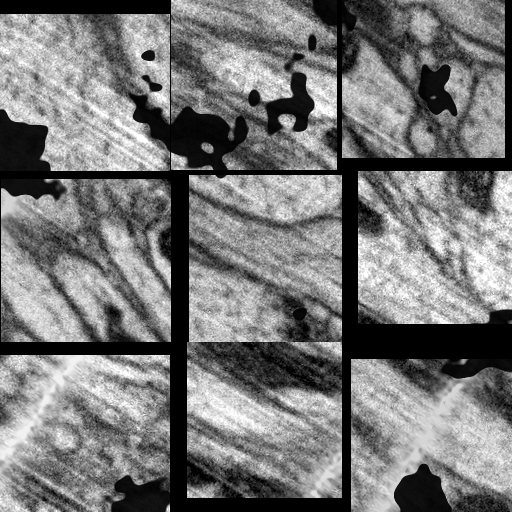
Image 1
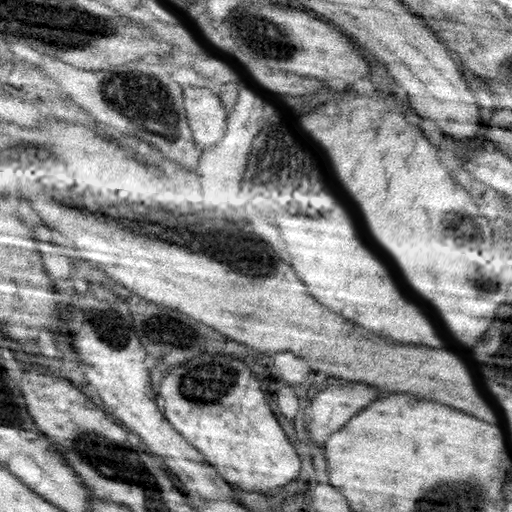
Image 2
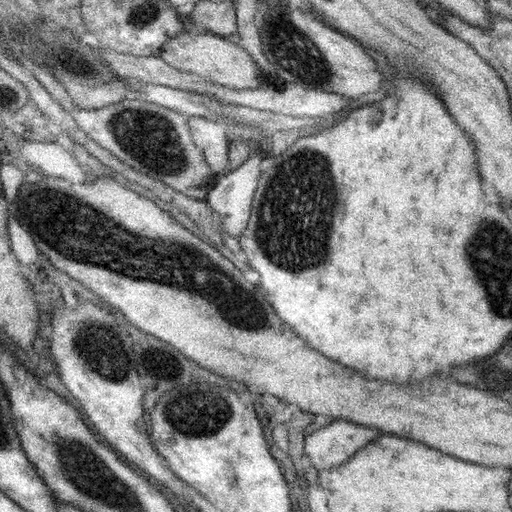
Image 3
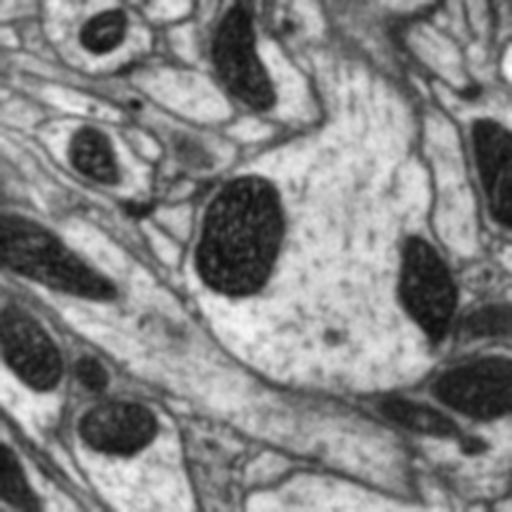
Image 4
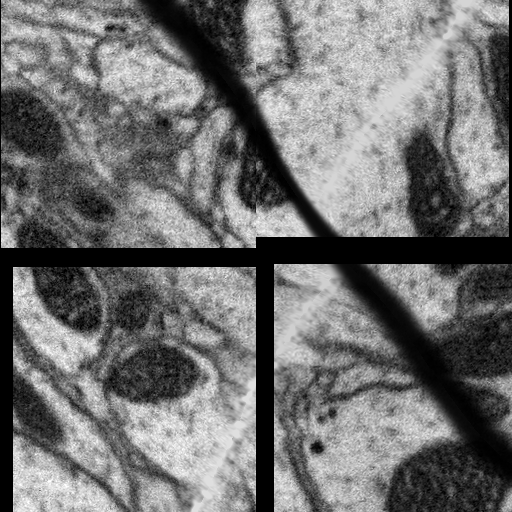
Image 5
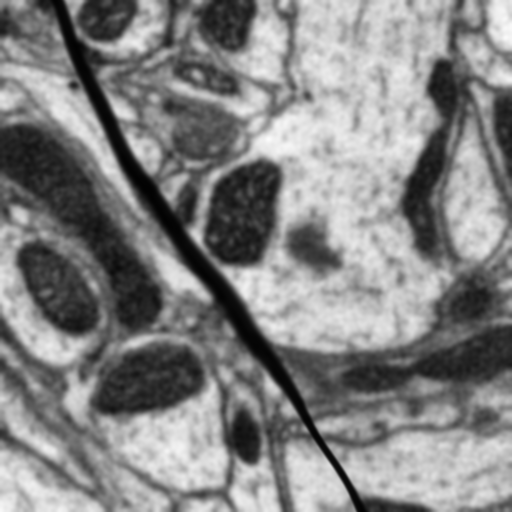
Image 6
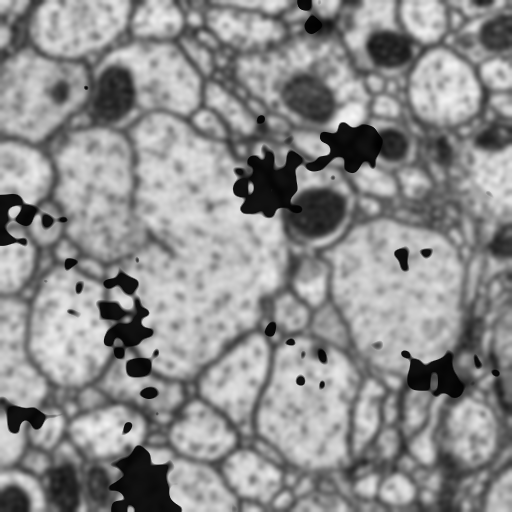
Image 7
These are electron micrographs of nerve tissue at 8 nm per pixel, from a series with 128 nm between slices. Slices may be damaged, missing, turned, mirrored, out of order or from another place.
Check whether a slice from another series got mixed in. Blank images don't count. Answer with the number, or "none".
7

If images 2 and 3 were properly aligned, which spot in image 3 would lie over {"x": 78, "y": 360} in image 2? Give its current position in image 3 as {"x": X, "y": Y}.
{"x": 80, "y": 394}

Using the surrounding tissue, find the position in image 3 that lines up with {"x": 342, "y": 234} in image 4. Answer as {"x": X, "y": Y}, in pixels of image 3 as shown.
{"x": 398, "y": 198}

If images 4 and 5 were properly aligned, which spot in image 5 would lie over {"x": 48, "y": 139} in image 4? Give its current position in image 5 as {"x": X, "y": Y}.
{"x": 84, "y": 68}

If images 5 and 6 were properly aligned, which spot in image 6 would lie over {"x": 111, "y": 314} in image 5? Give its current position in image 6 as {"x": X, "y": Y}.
{"x": 114, "y": 327}

